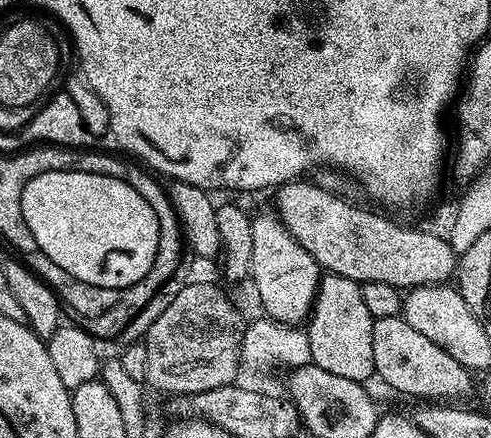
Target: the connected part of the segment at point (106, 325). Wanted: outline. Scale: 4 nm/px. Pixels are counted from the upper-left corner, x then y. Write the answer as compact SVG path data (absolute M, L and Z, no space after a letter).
M133 164L130 165L129 174L125 180L144 197L145 202L149 204L157 216L158 220L158 240L157 240L157 255L154 256L153 266L149 268L149 272L130 288L120 291L120 294L114 304L110 303L107 309L99 313L95 317L91 317L84 321L84 330L91 337L98 341L109 340L117 337L137 316L137 314L150 302L155 292L165 285L171 276L178 270L183 258L183 250L185 254L185 240L182 236L182 226L179 225L179 218L176 216L175 209L172 206L168 191L153 178L152 173L149 173L144 167Z

